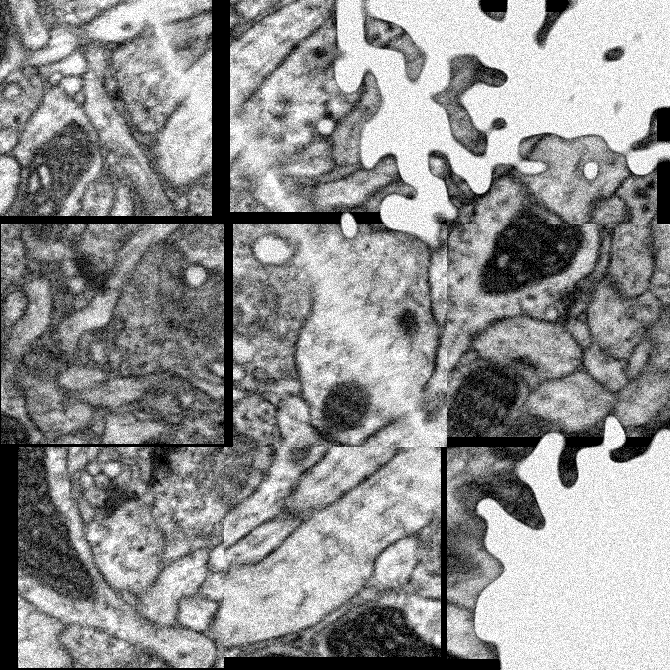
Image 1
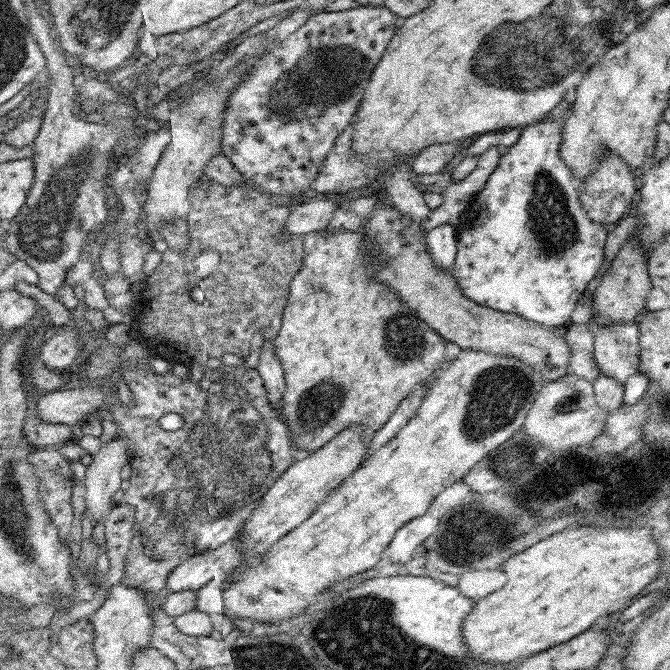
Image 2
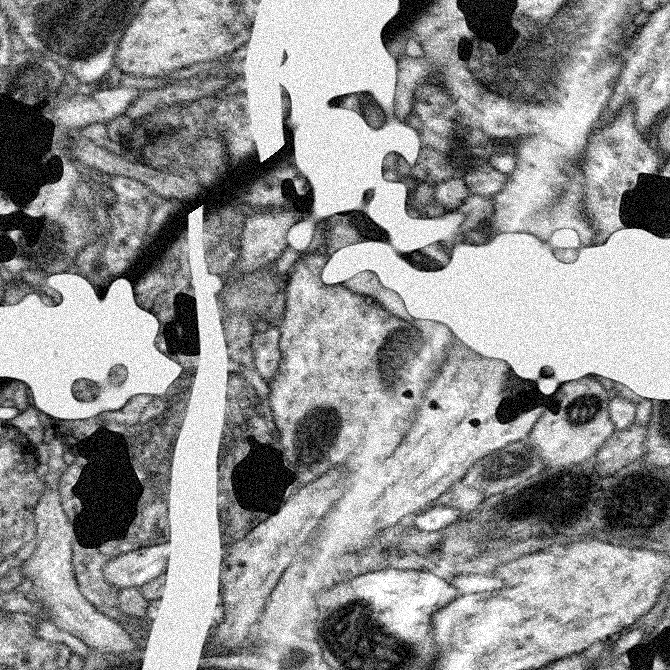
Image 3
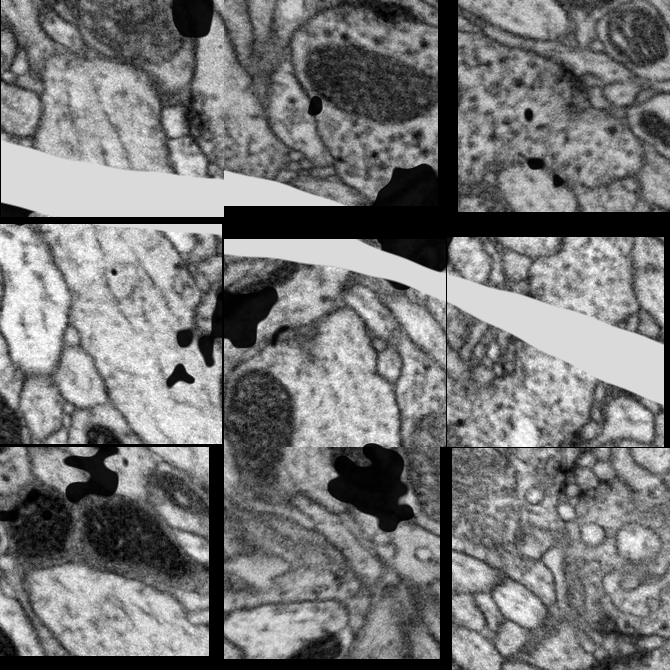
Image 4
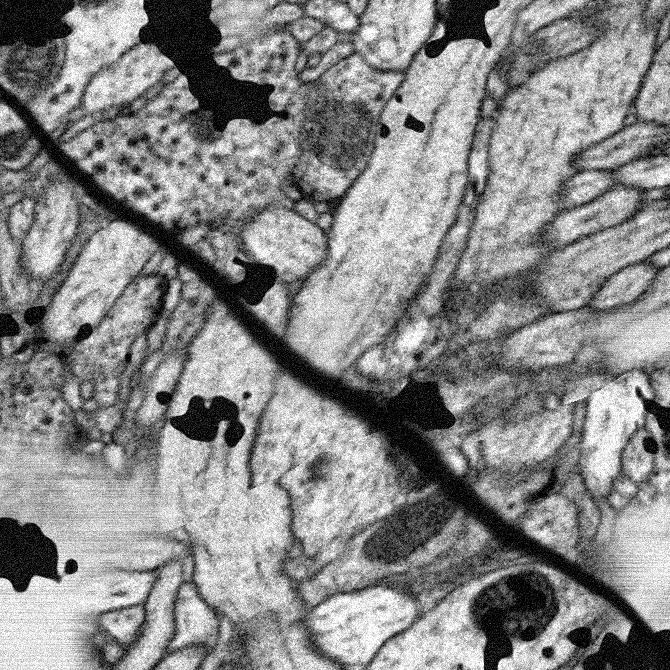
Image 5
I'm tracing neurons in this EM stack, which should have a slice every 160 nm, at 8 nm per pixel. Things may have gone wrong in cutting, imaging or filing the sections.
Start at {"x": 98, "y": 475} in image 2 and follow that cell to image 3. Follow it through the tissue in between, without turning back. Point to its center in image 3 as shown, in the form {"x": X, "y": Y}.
{"x": 55, "y": 585}

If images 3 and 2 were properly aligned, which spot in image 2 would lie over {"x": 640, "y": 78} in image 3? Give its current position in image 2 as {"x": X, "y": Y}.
{"x": 624, "y": 80}

